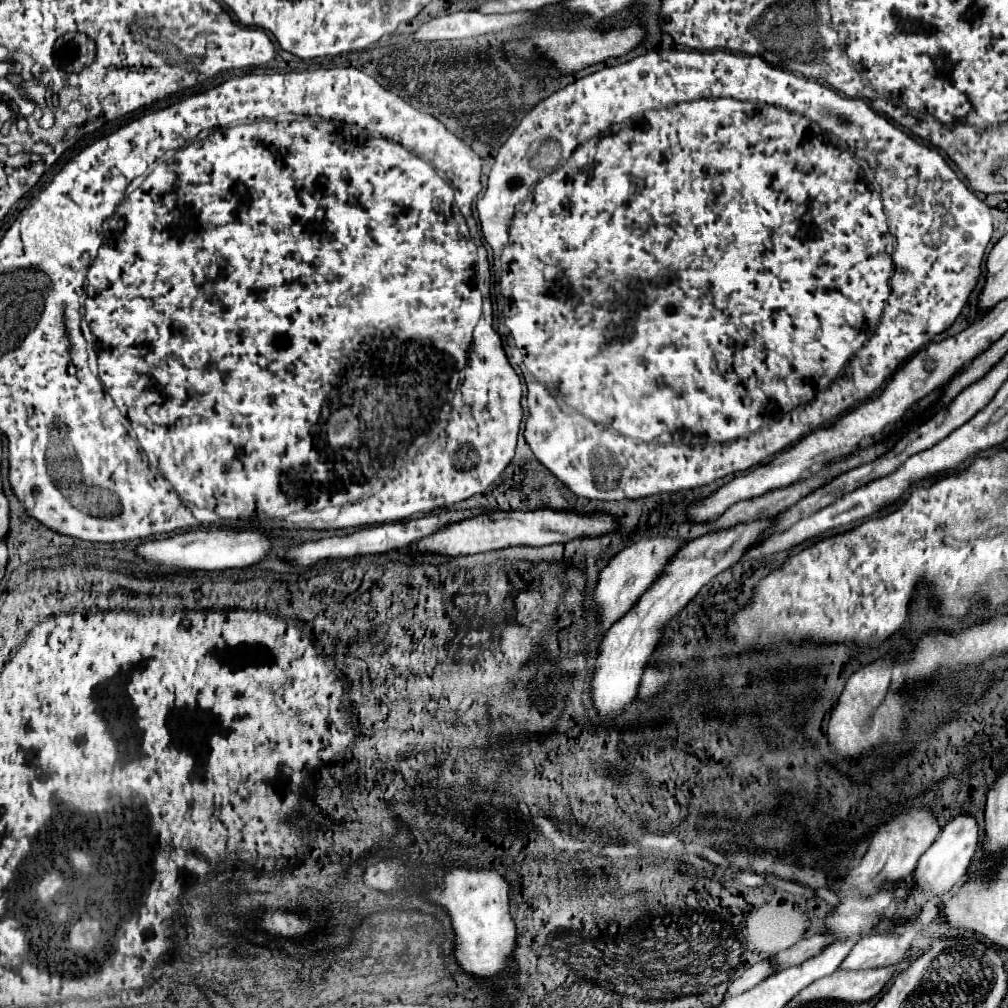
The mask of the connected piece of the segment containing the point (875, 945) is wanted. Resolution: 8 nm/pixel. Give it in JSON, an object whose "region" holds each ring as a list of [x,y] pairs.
{"region":[[[867,936],[863,938],[849,956],[841,962],[839,970],[871,970],[871,968],[885,968],[897,964],[905,956],[905,950],[895,946],[895,938],[891,936]]]}

